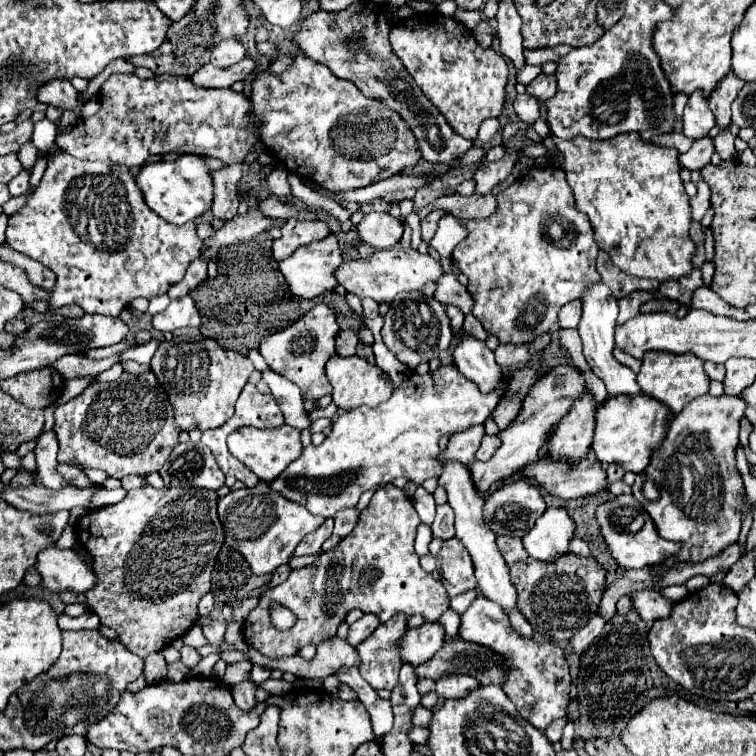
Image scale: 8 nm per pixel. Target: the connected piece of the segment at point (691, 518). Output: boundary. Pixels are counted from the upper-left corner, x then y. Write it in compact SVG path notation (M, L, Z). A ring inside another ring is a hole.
M703 395L699 399L693 399L687 403L687 407L673 419L671 423L671 437L665 439L661 449L655 451L651 465L637 475L633 483L633 497L643 503L645 511L651 515L657 533L667 541L679 541L681 549L671 559L665 559L661 565L653 565L651 569L657 575L663 575L673 565L687 561L687 563L699 563L709 557L719 555L725 547L735 543L741 533L741 505L745 497L745 487L741 481L741 475L735 465L735 449L739 445L739 419L743 417L743 399L721 395ZM647 479L653 479L655 487L659 489L659 499L649 501L643 497L643 483Z

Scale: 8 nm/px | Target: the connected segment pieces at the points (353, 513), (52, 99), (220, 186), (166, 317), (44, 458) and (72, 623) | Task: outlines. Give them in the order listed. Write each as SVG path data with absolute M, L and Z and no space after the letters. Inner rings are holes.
M349 507L349 509L339 511L333 519L335 519L335 531L333 533L339 537L347 537L359 521L359 511L357 511L357 507Z
M55 79L53 83L43 83L35 89L35 99L45 105L55 105L59 109L73 109L81 113L83 103L79 101L79 93L75 87L65 79Z
M229 165L221 171L213 173L213 187L215 187L215 199L213 199L213 215L221 221L231 221L237 215L239 199L237 199L237 183L241 181L243 167Z
M189 295L171 301L171 305L165 311L153 315L153 327L163 333L175 331L179 327L199 327L199 325L201 325L201 313Z
M45 431L41 433L37 447L35 447L35 455L37 455L37 479L41 485L49 487L49 489L63 489L69 487L69 483L55 471L57 467L57 443L55 443L55 433L53 431Z
M65 613L59 615L61 629L99 629L101 621L95 613L83 613L81 617L67 617Z

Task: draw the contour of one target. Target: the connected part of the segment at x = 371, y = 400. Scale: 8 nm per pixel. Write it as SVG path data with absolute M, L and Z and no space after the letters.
M335 355L333 359L327 361L327 379L333 385L333 401L339 409L355 409L361 405L367 407L377 407L379 403L387 401L393 393L393 383L389 381L389 377L377 367L367 363L365 359L353 355L353 357L339 357Z

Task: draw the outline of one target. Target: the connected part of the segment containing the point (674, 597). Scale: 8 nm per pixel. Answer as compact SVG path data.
M669 585L669 587L659 589L659 593L669 601L679 601L679 599L683 599L683 595L687 595L687 587L685 585Z

